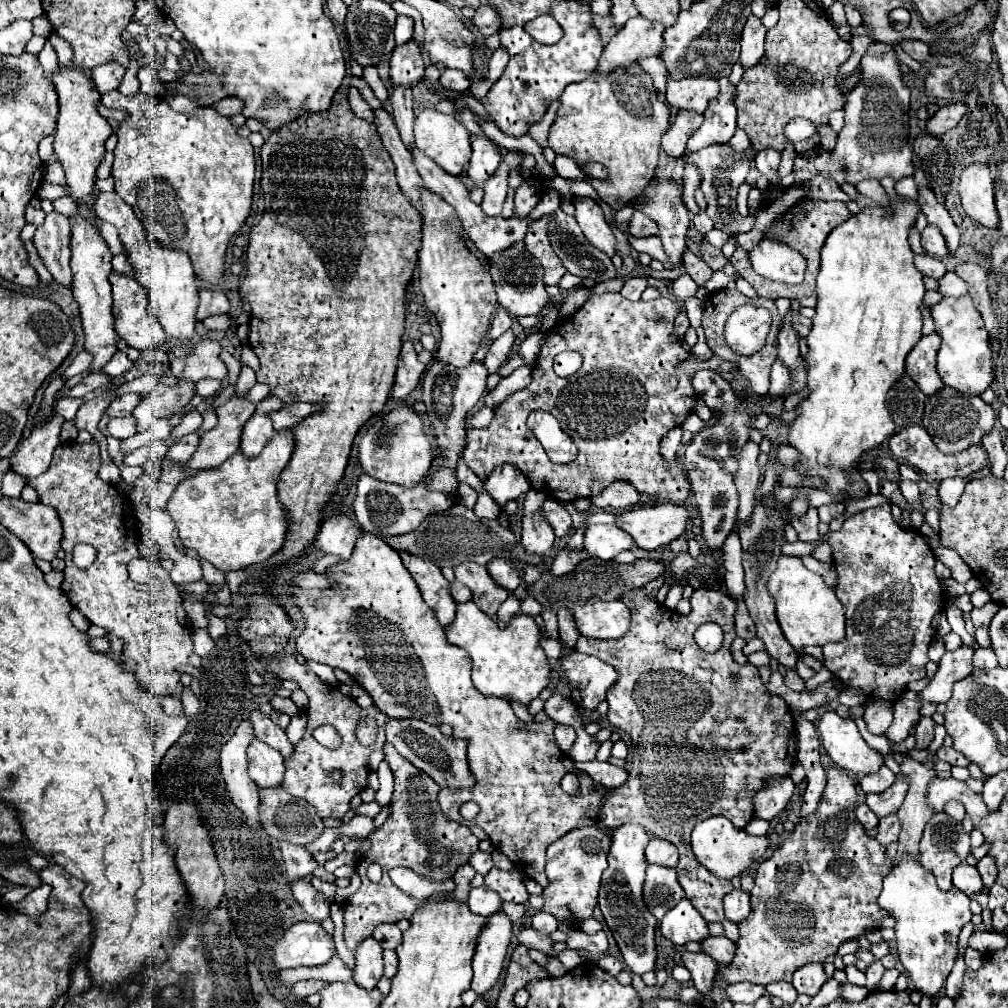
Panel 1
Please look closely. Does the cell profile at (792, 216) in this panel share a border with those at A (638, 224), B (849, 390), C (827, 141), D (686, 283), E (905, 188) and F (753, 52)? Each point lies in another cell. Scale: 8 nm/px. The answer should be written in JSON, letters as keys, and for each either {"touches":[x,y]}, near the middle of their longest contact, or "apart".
{"A":"apart","B":{"touches":[819,259]},"C":"apart","D":"apart","E":"apart","F":"apart"}

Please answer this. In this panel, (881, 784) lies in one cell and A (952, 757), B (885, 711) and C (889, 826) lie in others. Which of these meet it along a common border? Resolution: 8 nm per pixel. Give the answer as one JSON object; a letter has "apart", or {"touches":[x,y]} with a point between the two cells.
{"A":"apart","B":"apart","C":"apart"}

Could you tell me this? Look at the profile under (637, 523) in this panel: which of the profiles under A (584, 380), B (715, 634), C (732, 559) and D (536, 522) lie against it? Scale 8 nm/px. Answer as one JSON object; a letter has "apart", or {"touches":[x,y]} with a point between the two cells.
{"A":{"touches":[677,503]},"B":"apart","C":"apart","D":"apart"}

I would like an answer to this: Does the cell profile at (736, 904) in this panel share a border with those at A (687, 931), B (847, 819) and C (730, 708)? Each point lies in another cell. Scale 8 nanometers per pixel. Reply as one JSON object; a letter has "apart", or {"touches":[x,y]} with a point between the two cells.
{"A":"apart","B":{"touches":[750,909]},"C":{"touches":[723,904]}}

